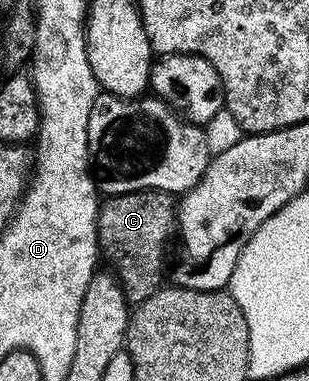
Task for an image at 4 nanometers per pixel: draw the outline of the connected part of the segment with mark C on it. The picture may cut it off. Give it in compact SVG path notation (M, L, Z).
M139 190L113 194L99 203L96 211L96 236L99 249L112 261L111 269L124 290L129 304L154 295L166 278L164 249L178 230L178 198L164 190Z

